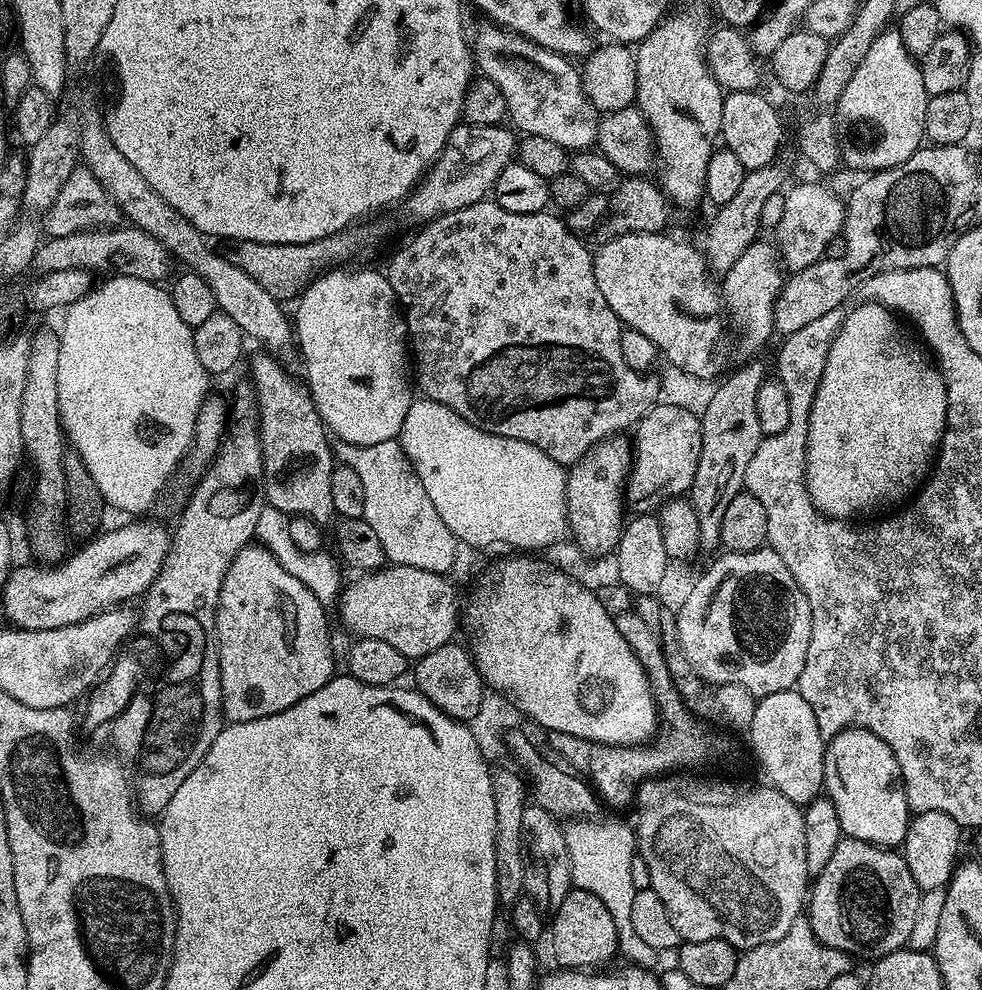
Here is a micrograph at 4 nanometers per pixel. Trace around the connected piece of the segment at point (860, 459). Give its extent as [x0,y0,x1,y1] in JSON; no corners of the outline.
[804,302,948,521]

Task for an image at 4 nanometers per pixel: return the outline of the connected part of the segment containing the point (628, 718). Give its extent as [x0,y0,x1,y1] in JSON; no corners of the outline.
[462,554,654,746]

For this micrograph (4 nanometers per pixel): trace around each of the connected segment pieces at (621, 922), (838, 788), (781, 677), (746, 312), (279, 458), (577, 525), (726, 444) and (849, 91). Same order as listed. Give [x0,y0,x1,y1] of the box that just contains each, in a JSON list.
[[563,818,658,969],[823,728,910,849],[676,548,810,698],[722,238,786,354],[250,354,334,525],[564,434,634,557],[690,358,766,548],[834,30,929,174]]

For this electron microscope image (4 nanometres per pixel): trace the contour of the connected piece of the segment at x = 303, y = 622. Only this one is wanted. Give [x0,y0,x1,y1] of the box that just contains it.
[216,542,337,726]

